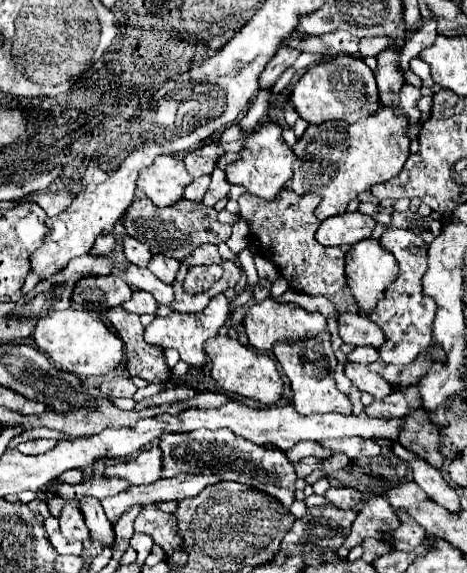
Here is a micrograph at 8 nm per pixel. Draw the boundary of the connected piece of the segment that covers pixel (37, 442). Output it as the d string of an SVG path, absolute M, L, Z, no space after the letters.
M34 439L34 441L26 441L18 445L18 451L24 455L38 455L38 453L46 453L50 449L54 449L56 441L54 439Z

